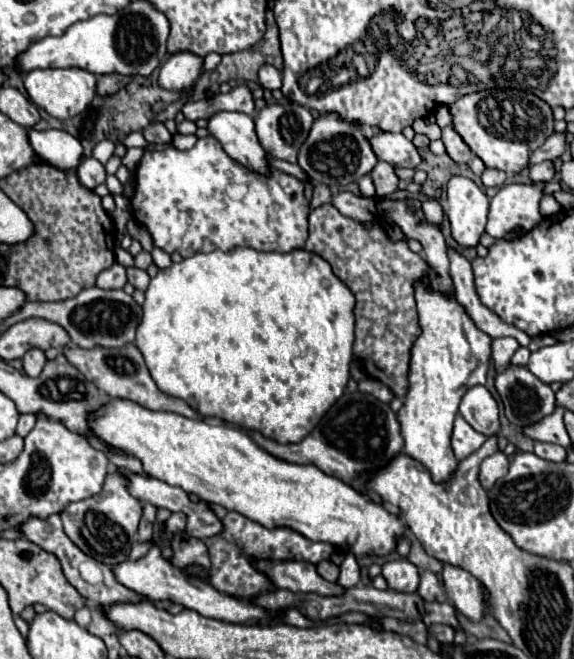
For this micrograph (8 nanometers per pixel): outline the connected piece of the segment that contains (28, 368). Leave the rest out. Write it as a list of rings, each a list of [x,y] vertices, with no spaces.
[[[32,347],[30,351],[26,351],[26,355],[22,357],[22,361],[24,361],[24,371],[30,377],[38,377],[40,371],[42,371],[42,367],[44,367],[44,363],[46,363],[46,355],[44,355],[42,349]]]

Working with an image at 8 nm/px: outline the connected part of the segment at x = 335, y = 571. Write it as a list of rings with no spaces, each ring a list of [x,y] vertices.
[[[322,561],[322,563],[316,565],[316,569],[318,569],[318,573],[320,573],[326,581],[336,581],[338,575],[340,575],[340,567],[334,565],[332,561]]]

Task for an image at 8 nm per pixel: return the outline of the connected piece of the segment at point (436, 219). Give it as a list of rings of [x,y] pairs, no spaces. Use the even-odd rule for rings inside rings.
[[[422,201],[422,213],[424,213],[424,219],[428,223],[432,223],[434,227],[442,227],[442,215],[444,215],[444,209],[438,201]]]

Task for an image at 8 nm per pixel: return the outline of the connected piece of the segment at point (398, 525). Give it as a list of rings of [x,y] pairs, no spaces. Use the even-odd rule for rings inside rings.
[[[108,399],[104,405],[90,411],[88,427],[106,445],[136,457],[142,463],[146,475],[176,485],[206,503],[216,503],[228,511],[238,511],[266,529],[290,527],[310,541],[326,541],[344,551],[348,547],[354,555],[386,555],[396,549],[396,537],[400,537],[406,529],[402,515],[388,511],[384,503],[372,501],[368,495],[356,491],[336,477],[322,473],[314,465],[286,463],[270,455],[240,427],[230,427],[226,423],[206,423],[204,419],[188,419],[170,411],[150,411],[130,399]]]

